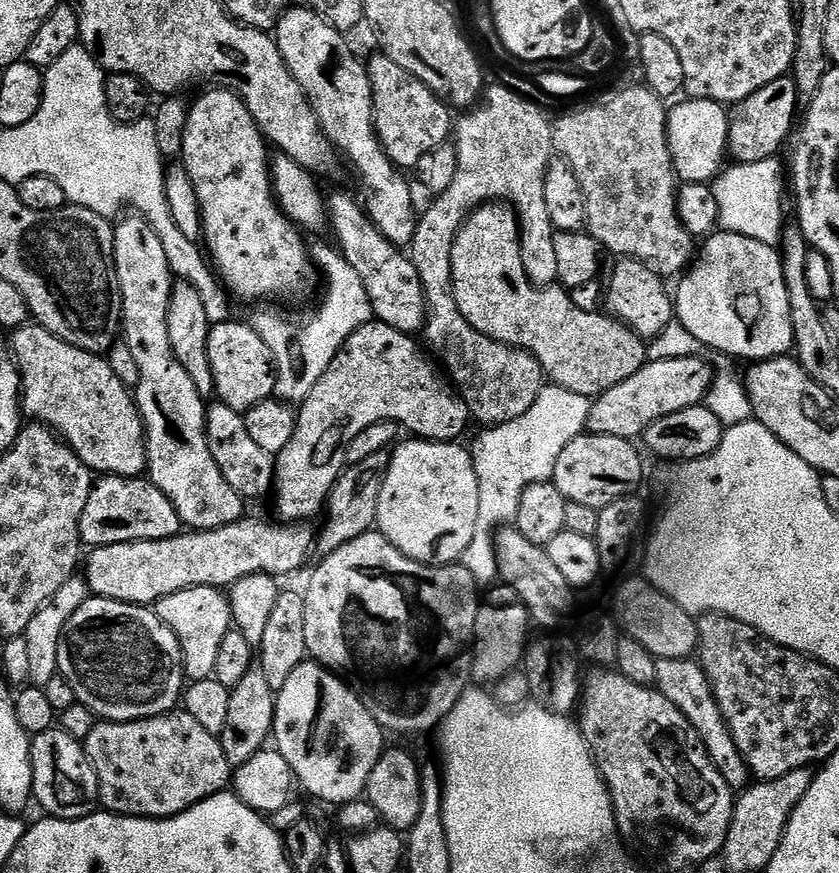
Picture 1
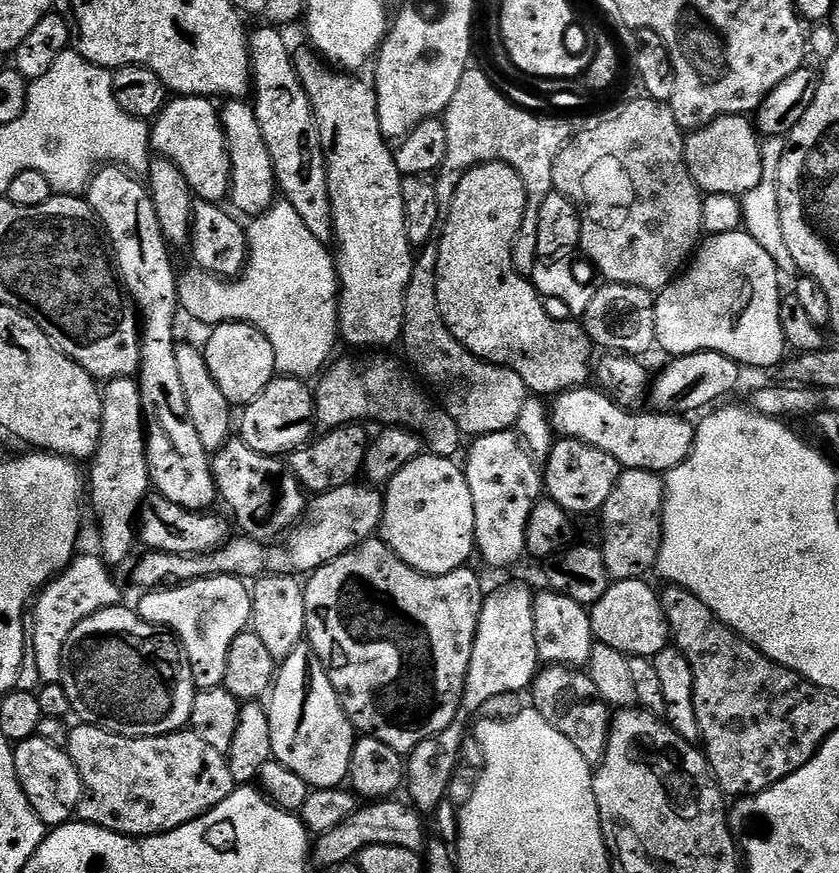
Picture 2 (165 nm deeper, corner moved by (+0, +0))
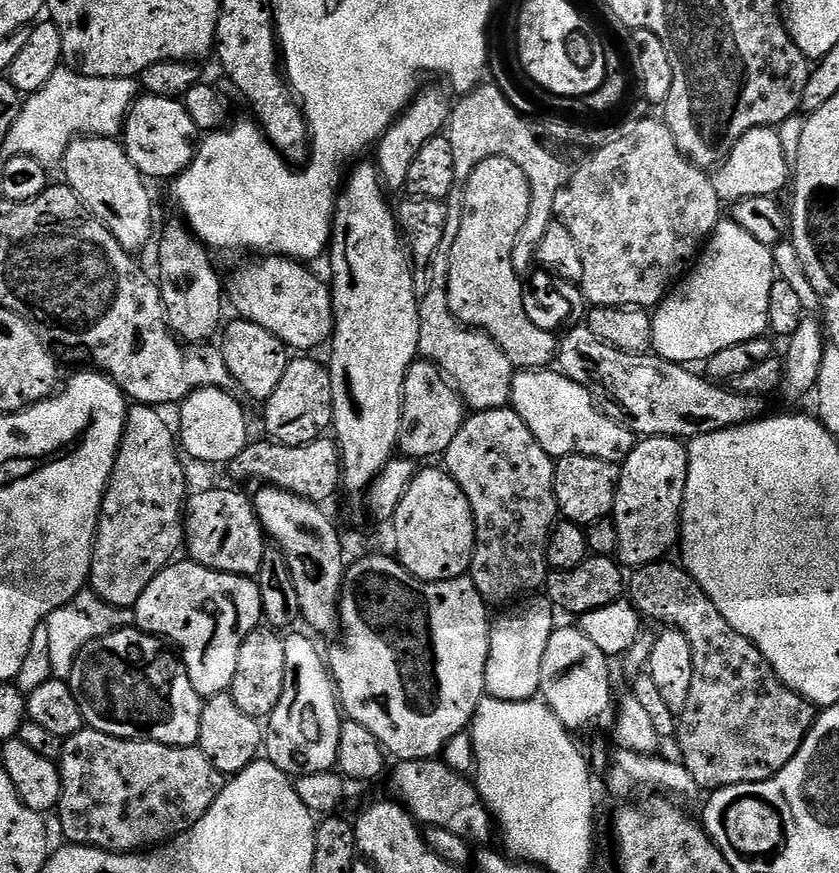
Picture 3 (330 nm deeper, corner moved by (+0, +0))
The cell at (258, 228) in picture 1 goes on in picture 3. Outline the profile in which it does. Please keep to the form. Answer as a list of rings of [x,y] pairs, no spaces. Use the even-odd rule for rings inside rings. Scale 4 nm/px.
[[[140,94],[128,109],[122,143],[128,152],[130,162],[134,162],[141,176],[149,181],[171,182],[188,169],[196,156],[198,129],[194,119],[187,112],[187,106],[179,99]]]

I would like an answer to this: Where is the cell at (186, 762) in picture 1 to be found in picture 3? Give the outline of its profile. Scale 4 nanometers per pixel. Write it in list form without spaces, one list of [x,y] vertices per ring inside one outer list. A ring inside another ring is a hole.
[[[84,727],[81,732],[69,736],[64,741],[64,749],[60,755],[60,777],[62,778],[62,794],[58,805],[60,812],[60,828],[64,831],[65,841],[68,844],[81,844],[87,848],[100,848],[103,852],[123,852],[125,854],[136,854],[141,850],[151,849],[153,846],[159,846],[174,836],[181,836],[186,830],[190,830],[210,810],[210,806],[218,798],[221,788],[224,787],[226,780],[220,771],[206,758],[206,754],[199,746],[183,748],[182,746],[166,746],[162,742],[153,740],[123,740],[110,734],[102,734],[98,730],[90,727]]]

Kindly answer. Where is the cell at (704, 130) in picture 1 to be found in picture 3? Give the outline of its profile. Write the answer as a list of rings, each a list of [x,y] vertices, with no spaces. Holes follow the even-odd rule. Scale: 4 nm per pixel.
[[[775,127],[755,128],[742,138],[730,150],[723,164],[715,169],[712,176],[714,190],[718,190],[718,198],[722,202],[735,202],[742,198],[755,196],[775,197],[789,187],[790,156],[784,153],[784,140],[779,136]]]

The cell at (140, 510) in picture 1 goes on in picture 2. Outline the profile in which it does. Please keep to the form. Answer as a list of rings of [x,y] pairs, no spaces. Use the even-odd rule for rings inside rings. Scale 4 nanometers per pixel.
[[[152,494],[148,499],[140,505],[138,513],[138,536],[141,541],[148,543],[149,549],[157,552],[169,552],[175,556],[203,556],[205,552],[213,552],[215,548],[221,548],[227,540],[230,539],[230,531],[228,532],[228,524],[230,528],[230,520],[227,515],[211,516],[211,511],[191,512],[182,506],[178,506],[178,502],[170,502],[162,495]]]

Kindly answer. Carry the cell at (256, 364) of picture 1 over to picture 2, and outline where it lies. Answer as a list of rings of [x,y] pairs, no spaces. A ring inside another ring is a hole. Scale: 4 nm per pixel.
[[[218,324],[209,332],[212,333],[202,344],[202,351],[206,366],[210,366],[210,374],[214,374],[214,382],[218,382],[218,390],[222,390],[234,406],[254,402],[277,375],[274,346],[270,346],[266,334],[252,324]]]

